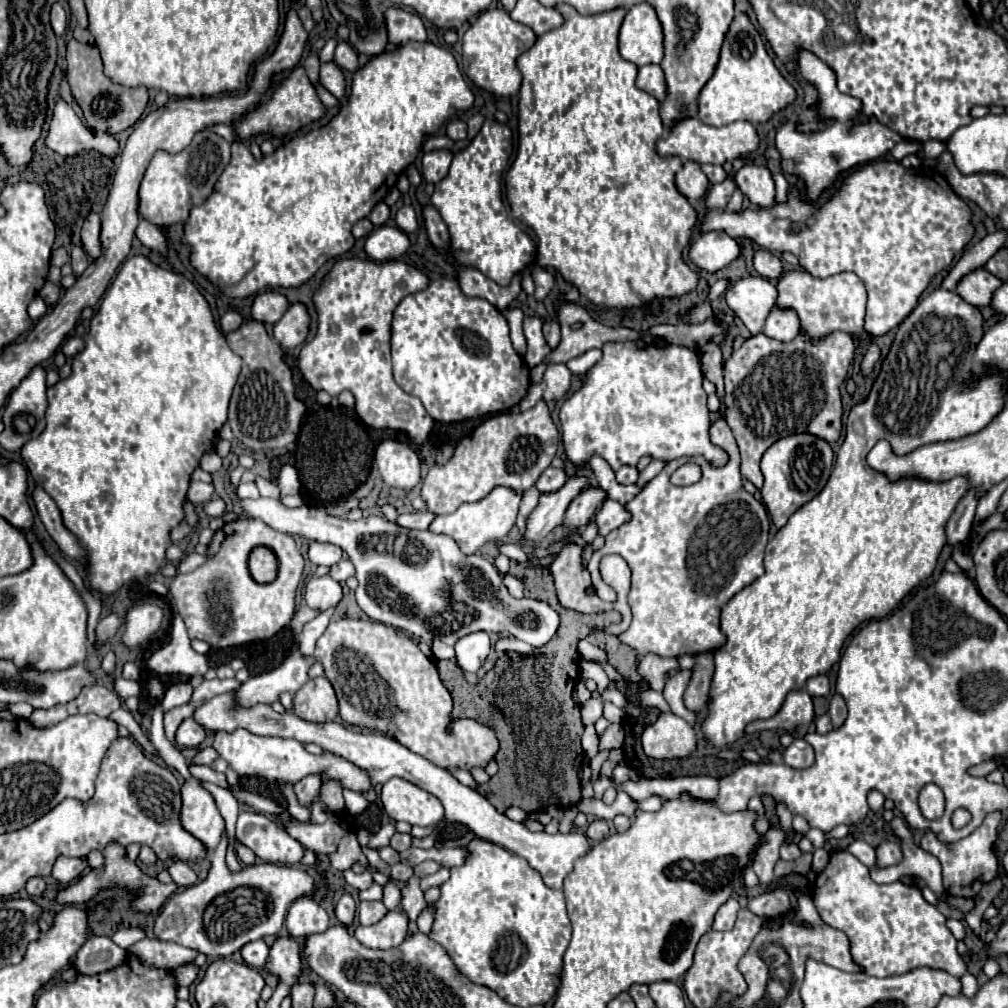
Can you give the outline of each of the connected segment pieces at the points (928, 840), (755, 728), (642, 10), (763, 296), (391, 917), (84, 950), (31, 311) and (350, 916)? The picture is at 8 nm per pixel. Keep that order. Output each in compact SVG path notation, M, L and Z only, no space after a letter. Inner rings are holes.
M1000 811L990 813L984 823L972 831L968 837L954 841L954 843L942 843L938 835L932 831L926 831L926 835L920 841L920 847L926 849L928 853L936 855L938 861L942 863L942 877L944 877L944 887L950 895L962 895L962 897L974 897L984 881L992 881L998 869L998 859L994 855L994 841L998 837L998 823L1000 823Z
M790 691L780 711L770 719L758 719L746 727L746 737L764 729L792 731L796 725L806 725L814 719L812 699L806 691Z
M644 1L628 9L620 27L618 43L620 55L638 67L662 61L662 25L652 5Z
M744 277L726 289L726 303L752 335L762 333L764 321L774 307L778 291L764 277Z
M388 911L376 925L358 925L354 937L372 949L392 949L398 947L408 935L408 917L400 911Z
M90 937L76 953L74 965L84 975L110 971L126 961L126 951L112 943L108 937Z
M36 295L28 305L28 314L31 319L37 321L47 313L47 305L43 299Z
M344 893L336 905L336 917L340 923L350 927L354 925L354 915L356 915L356 901L350 893Z

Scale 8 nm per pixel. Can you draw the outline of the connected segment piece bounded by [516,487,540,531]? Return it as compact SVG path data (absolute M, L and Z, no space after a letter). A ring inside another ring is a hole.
M532 487L530 491L526 491L526 493L524 493L516 520L516 526L520 531L525 529L529 514L535 509L536 505L538 505L538 497L540 497L540 491L538 491L536 487Z

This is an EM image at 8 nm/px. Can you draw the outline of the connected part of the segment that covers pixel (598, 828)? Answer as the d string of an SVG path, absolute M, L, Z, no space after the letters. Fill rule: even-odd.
M596 819L596 821L592 821L590 825L588 825L588 831L586 831L586 835L588 835L588 839L592 839L592 841L602 841L602 839L606 839L608 837L608 833L610 833L610 829L608 829L608 823L606 821L600 821L600 819Z

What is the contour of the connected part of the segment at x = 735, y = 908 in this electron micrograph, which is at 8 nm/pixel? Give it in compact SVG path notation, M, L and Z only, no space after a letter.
M728 899L716 913L716 919L714 919L714 925L712 929L718 929L718 931L726 931L726 929L732 929L734 923L736 923L736 915L740 911L740 905L736 899Z

